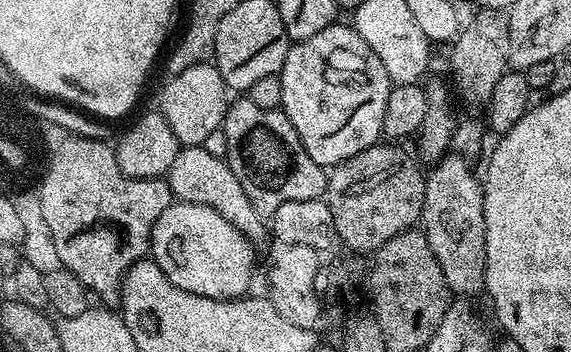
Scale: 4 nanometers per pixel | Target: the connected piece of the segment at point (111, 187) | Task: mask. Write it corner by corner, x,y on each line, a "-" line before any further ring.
69,136
59,151
52,152
45,179
39,186
42,198
43,219
50,231
62,267
70,270
89,291
102,298
104,305
116,307
121,301
121,291
126,274
134,264
150,253
155,222
175,201
173,190
164,177
132,178
119,168
117,151
108,141

